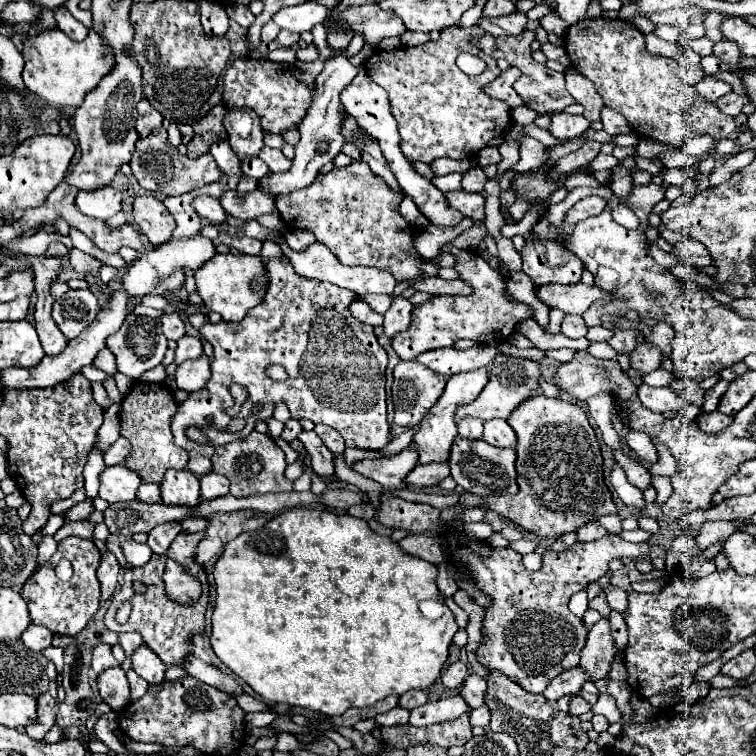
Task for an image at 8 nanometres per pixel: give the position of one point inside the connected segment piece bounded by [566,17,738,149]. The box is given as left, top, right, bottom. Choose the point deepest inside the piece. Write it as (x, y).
(645, 88)

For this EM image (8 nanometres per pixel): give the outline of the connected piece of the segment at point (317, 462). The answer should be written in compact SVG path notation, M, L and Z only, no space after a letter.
M300 431L298 439L304 443L308 455L312 457L312 469L322 477L334 475L334 463L332 463L332 451L320 441L320 437L314 431Z

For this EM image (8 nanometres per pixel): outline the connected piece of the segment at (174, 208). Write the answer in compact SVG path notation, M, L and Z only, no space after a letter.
M200 187L194 193L186 193L182 197L166 197L164 205L168 207L168 211L172 213L174 221L176 221L176 229L174 229L174 237L188 237L188 235L198 235L200 233L200 219L192 207L192 201L200 195L206 195L206 189Z

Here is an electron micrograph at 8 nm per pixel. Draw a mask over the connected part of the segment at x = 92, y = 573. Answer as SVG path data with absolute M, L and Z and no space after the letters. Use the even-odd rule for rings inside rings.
M68 537L60 541L58 551L52 555L52 559L42 567L38 567L38 571L32 573L32 577L22 587L22 597L28 603L32 623L44 625L54 635L56 633L76 635L78 631L82 631L90 621L90 617L98 611L100 603L100 583L96 579L98 565L100 565L100 551L92 541L80 537ZM60 559L68 559L72 563L74 575L68 583L62 583L54 573L54 567L58 565Z

